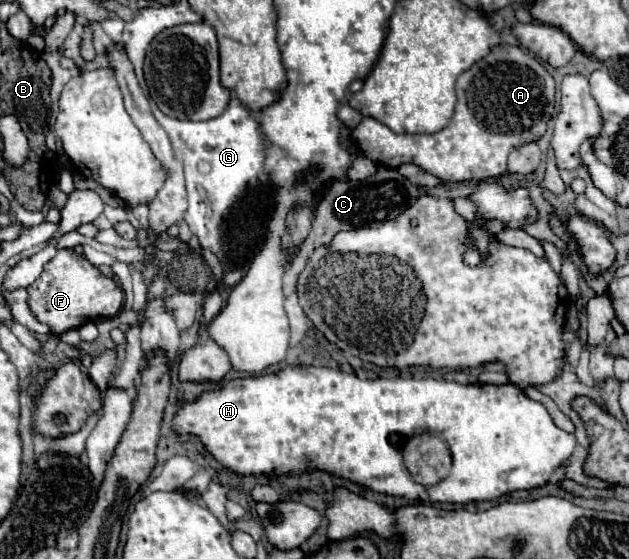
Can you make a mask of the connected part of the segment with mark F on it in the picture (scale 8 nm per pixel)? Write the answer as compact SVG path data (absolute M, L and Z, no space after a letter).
M57 250L55 258L45 266L27 292L33 316L37 316L39 322L49 324L56 336L85 323L86 320L79 317L81 314L87 314L87 320L97 320L101 316L113 318L123 308L123 290L111 278L103 276L85 256L79 256L73 250Z

